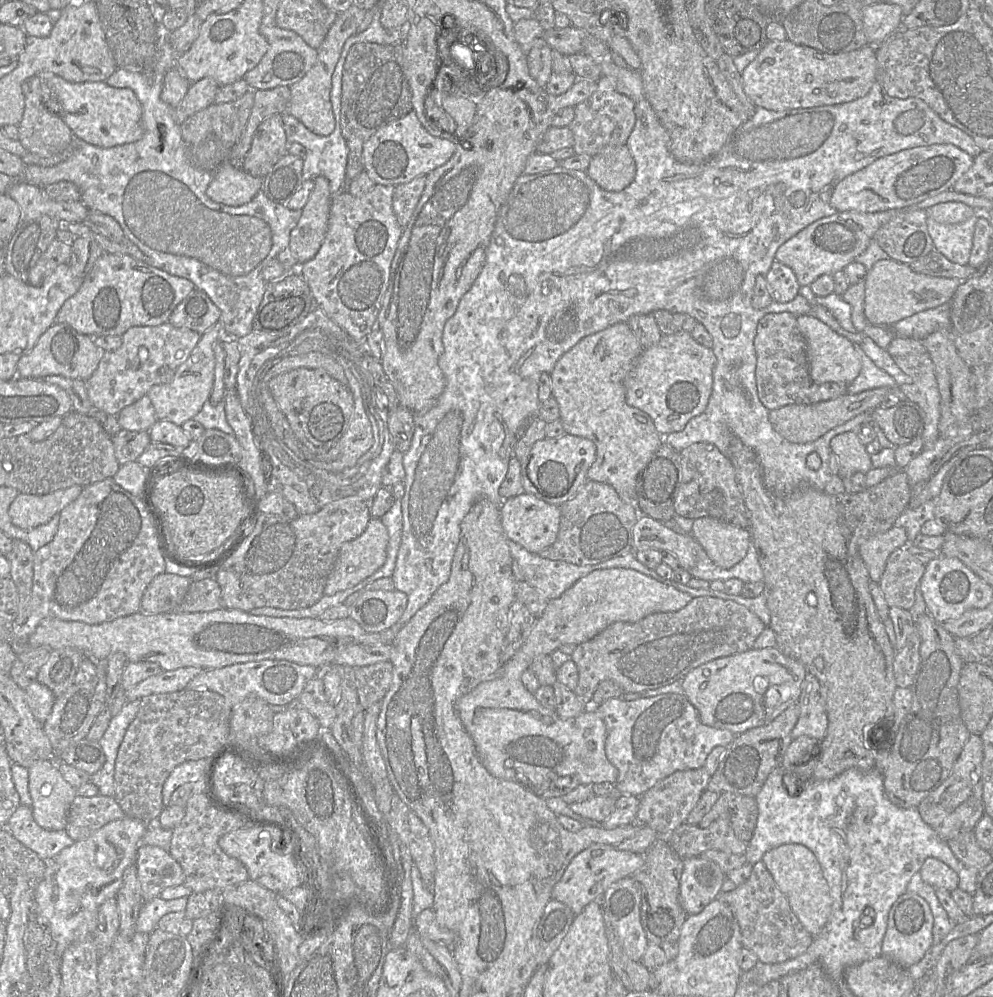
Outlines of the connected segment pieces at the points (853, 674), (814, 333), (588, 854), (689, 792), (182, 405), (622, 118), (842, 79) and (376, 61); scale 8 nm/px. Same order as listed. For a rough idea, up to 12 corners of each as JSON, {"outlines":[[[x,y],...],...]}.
{"outlines":[[[728,447],[776,647],[826,691],[812,779],[870,771],[895,646],[859,554],[905,470],[857,493],[764,486]],[[797,316],[815,383],[848,385],[862,362],[849,339]],[[592,844],[572,858],[552,898],[578,915],[642,854]],[[704,767],[676,771],[639,799],[636,822],[665,837],[706,790]],[[222,324],[201,334],[188,359],[147,395],[157,419],[181,426],[209,400],[213,344]],[[606,76],[574,107],[575,154],[625,145],[635,102]],[[769,41],[741,73],[756,107],[851,102],[877,79],[874,46],[829,54]],[[359,42],[346,57],[346,186],[365,142],[413,110],[404,42]]]}

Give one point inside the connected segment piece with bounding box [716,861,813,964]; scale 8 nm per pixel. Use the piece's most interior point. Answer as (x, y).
(769, 928)

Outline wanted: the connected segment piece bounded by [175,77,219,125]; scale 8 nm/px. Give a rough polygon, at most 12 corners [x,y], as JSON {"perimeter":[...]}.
{"perimeter":[[191,83],[175,108],[176,123],[214,103],[218,83]]}

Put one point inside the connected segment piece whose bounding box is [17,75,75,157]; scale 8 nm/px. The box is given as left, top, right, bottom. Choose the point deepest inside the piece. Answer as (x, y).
(40, 132)

